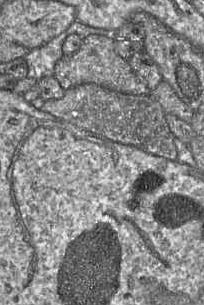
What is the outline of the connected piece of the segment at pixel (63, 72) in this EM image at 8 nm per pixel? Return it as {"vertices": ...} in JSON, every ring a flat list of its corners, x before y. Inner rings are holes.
{"vertices":[[88,35,83,38,78,51,71,55,63,55,57,61,53,76,65,90,81,84,94,83,125,94,150,94,150,89,142,79,135,74,129,62,117,54,114,43,115,38,113,35]]}

